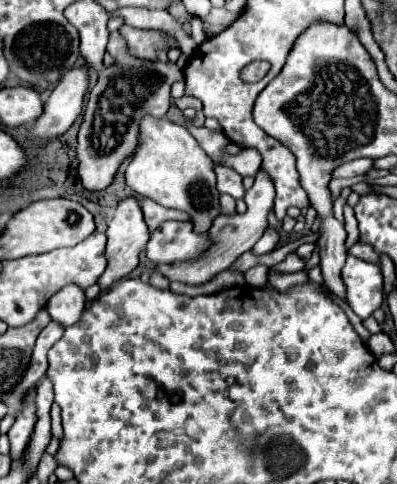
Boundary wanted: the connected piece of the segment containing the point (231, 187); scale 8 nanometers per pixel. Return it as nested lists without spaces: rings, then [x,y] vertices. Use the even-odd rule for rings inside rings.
[[[216,166],[216,176],[218,176],[218,190],[222,194],[230,194],[236,200],[244,198],[246,190],[242,186],[242,176],[236,170],[228,166]]]

